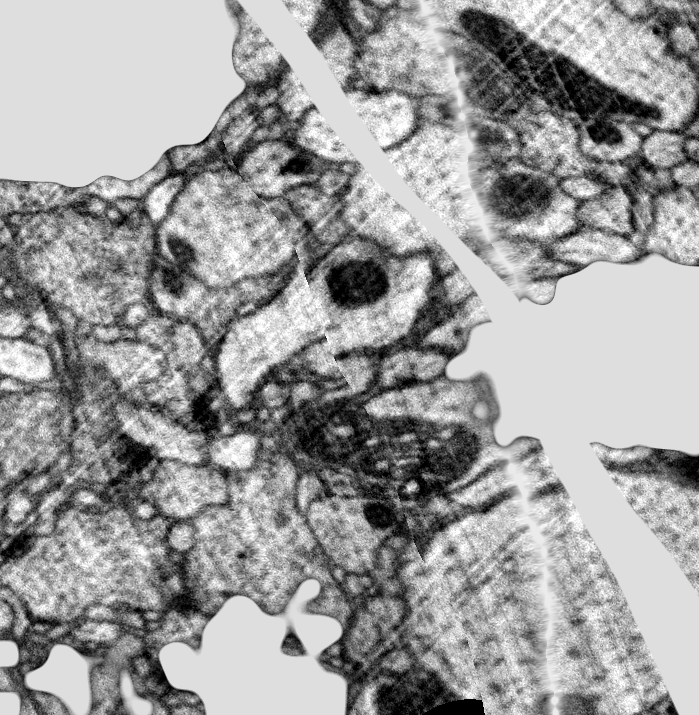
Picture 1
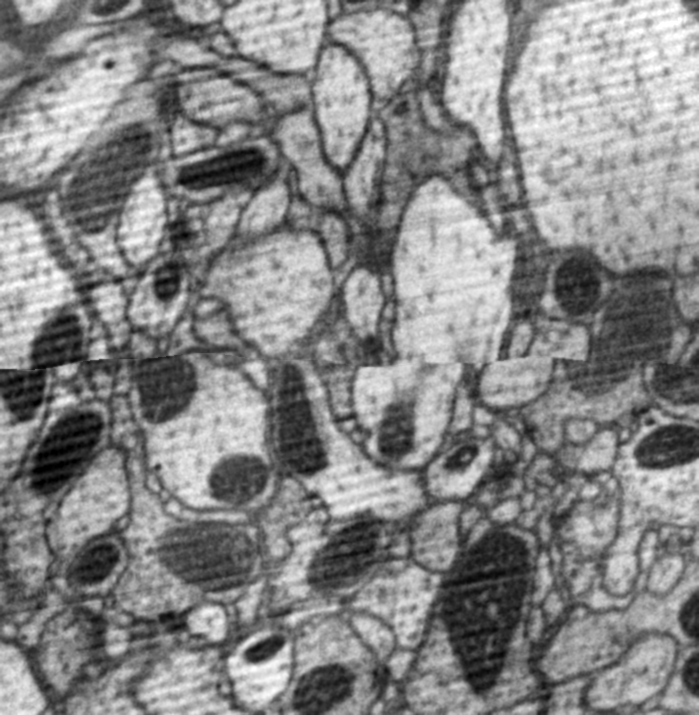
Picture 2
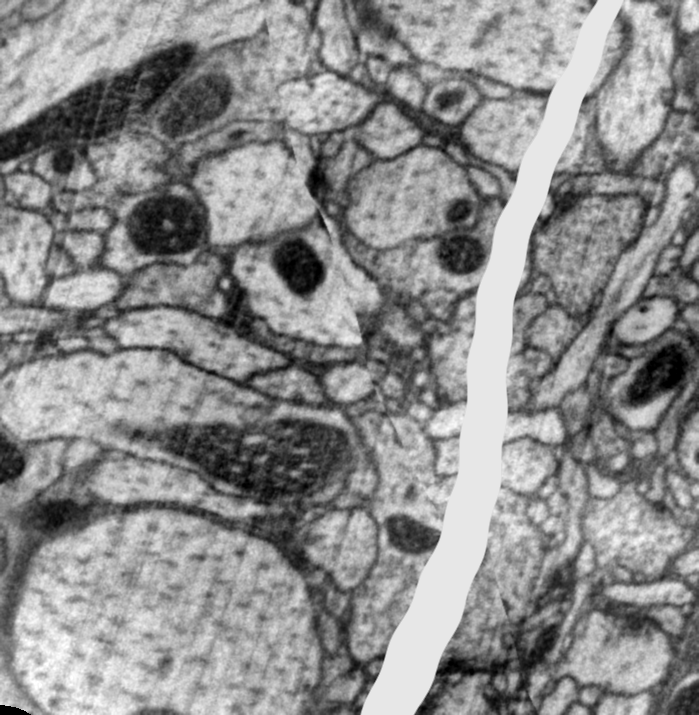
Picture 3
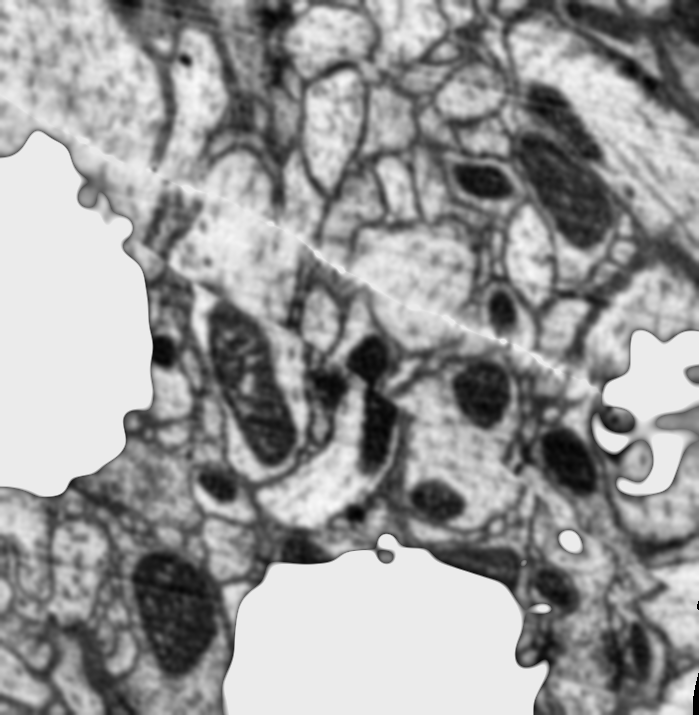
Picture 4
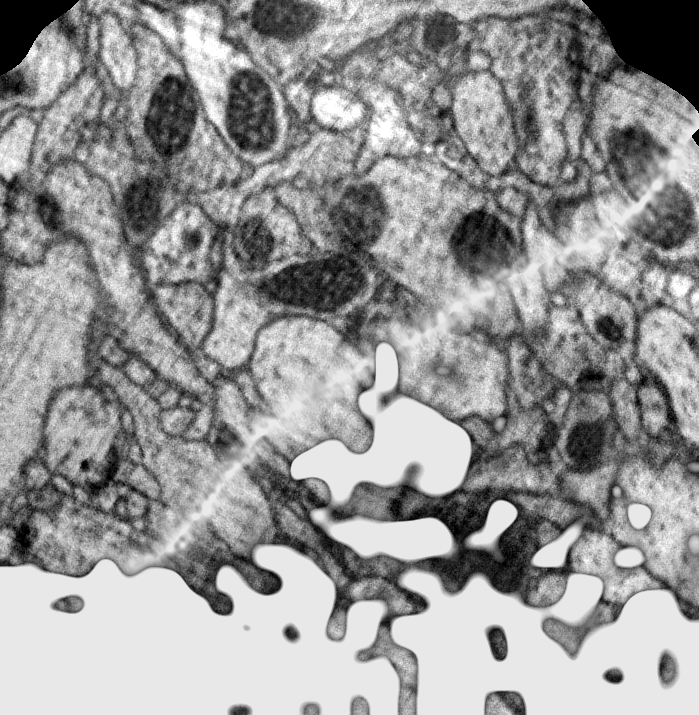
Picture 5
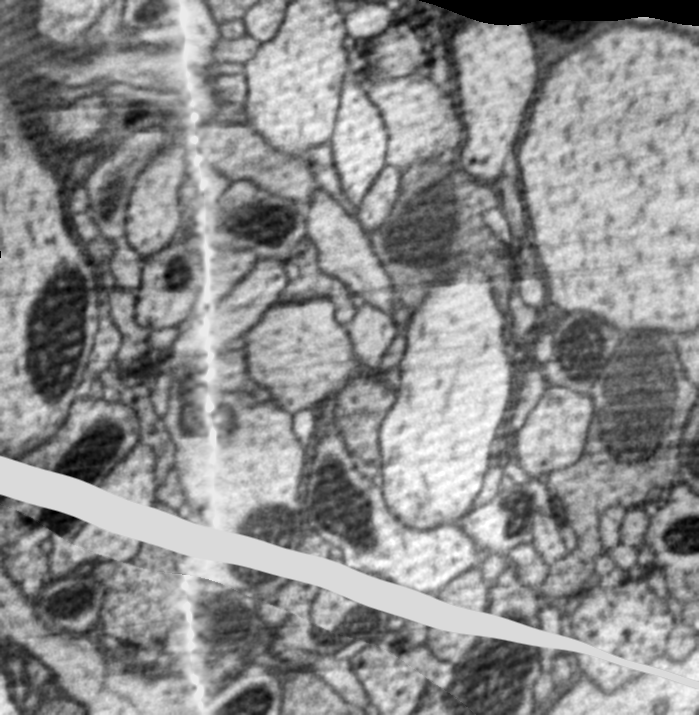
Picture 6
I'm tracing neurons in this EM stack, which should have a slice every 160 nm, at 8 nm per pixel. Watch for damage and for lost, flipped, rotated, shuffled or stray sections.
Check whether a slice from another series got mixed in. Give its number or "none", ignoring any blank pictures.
none

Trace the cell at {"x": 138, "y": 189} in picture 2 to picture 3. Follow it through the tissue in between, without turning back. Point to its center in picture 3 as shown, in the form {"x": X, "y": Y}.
{"x": 325, "y": 103}

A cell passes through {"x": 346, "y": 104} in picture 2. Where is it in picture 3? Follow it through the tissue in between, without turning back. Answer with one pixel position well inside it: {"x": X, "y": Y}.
{"x": 209, "y": 342}

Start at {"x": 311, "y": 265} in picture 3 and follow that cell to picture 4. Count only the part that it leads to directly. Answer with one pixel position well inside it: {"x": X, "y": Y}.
{"x": 366, "y": 439}

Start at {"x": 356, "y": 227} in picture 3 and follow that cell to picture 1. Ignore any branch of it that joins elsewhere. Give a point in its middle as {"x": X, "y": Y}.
{"x": 223, "y": 223}

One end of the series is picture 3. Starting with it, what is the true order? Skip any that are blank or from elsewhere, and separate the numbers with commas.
3, 1, 4, 2, 6, 5

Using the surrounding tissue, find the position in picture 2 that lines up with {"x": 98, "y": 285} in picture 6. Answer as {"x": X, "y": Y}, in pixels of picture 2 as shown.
{"x": 91, "y": 282}

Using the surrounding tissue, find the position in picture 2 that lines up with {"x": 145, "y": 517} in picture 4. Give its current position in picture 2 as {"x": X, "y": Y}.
{"x": 518, "y": 506}

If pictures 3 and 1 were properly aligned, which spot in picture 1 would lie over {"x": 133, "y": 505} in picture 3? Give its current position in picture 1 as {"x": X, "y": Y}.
{"x": 552, "y": 502}

